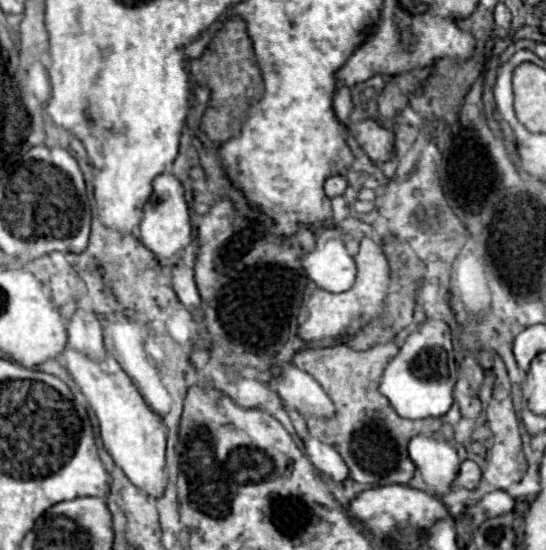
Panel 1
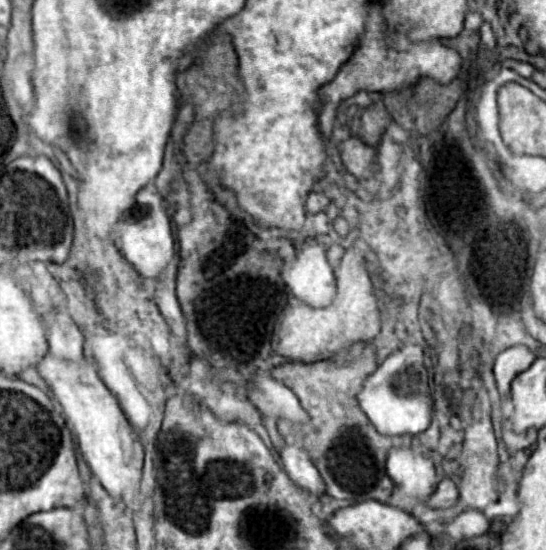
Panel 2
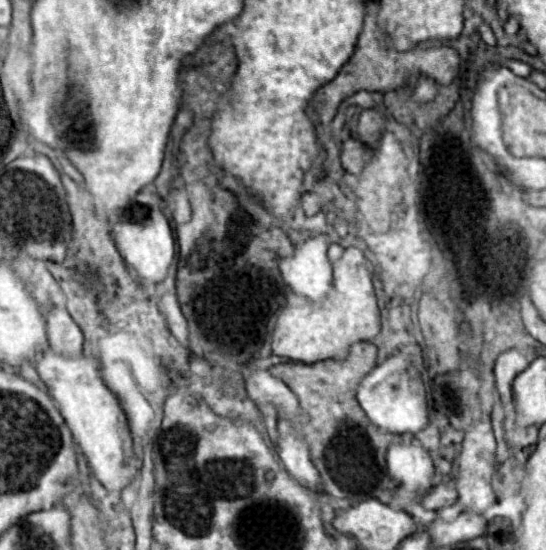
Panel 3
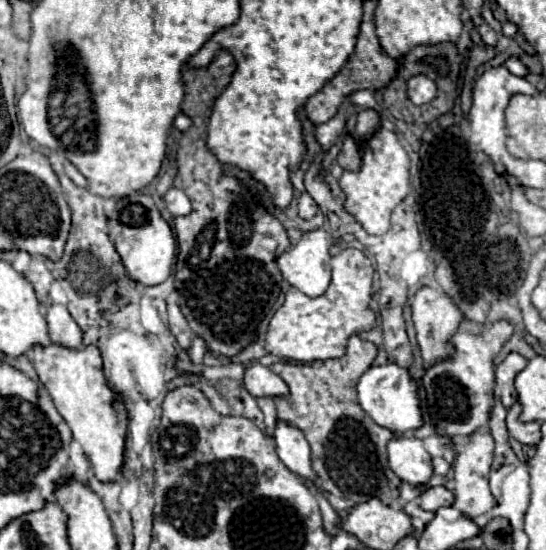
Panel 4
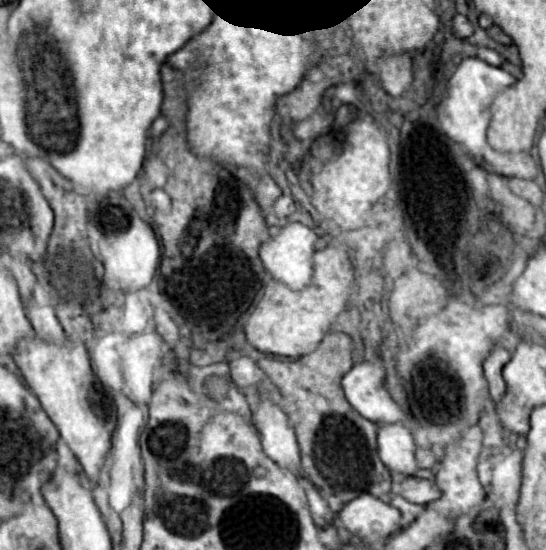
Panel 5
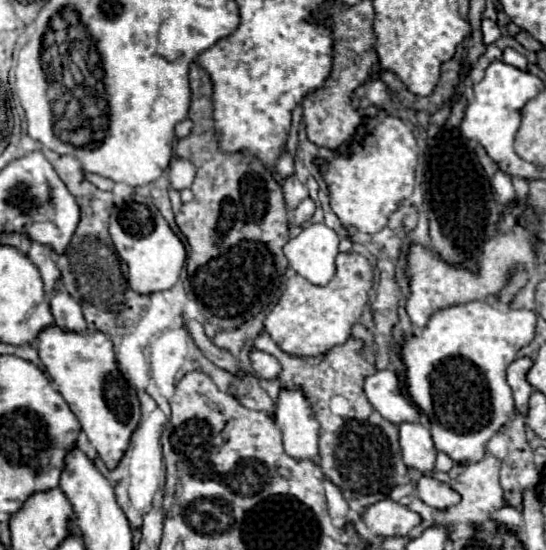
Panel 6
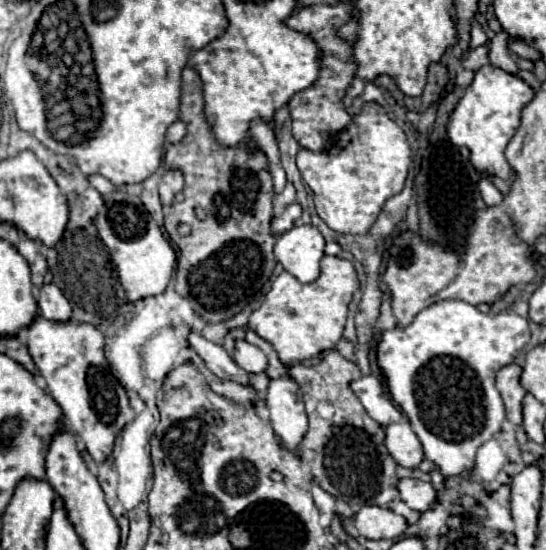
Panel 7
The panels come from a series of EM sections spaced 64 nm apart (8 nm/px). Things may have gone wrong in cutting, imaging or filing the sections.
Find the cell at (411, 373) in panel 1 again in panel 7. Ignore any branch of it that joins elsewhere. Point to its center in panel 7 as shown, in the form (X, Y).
(369, 389)

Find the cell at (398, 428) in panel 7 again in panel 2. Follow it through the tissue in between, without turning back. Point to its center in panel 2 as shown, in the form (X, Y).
(418, 478)

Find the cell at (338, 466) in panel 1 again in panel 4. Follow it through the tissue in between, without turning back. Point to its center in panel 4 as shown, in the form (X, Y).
(294, 452)

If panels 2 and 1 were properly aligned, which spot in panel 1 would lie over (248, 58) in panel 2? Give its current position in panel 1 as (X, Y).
(262, 43)

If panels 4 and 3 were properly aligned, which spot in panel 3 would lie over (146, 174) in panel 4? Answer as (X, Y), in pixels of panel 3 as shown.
(146, 174)

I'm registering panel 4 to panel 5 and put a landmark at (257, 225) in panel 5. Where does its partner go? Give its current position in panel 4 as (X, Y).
(274, 227)

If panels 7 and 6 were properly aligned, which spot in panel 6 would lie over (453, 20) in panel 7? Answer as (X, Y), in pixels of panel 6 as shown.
(460, 16)

